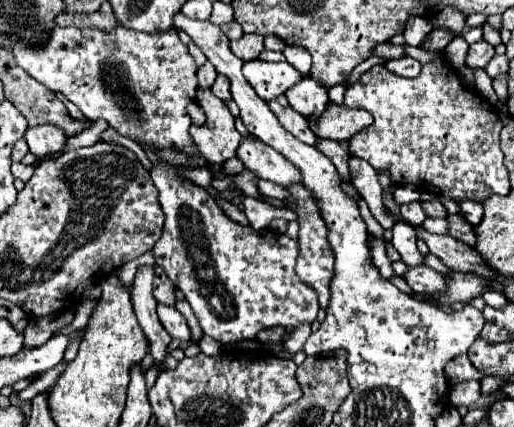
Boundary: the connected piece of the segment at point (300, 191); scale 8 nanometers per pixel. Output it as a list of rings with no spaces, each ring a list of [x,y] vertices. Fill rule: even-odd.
[[[294,185],[294,189],[288,189],[294,195],[294,201],[298,203],[298,207],[294,209],[296,215],[300,217],[300,235],[298,235],[298,243],[300,243],[300,255],[298,255],[298,265],[296,265],[296,273],[300,275],[302,281],[306,281],[308,285],[312,285],[320,297],[320,307],[326,309],[328,301],[330,301],[330,281],[334,275],[334,255],[332,249],[328,245],[326,239],[326,225],[320,217],[318,205],[312,199],[312,195],[308,193],[308,189],[304,185]]]

